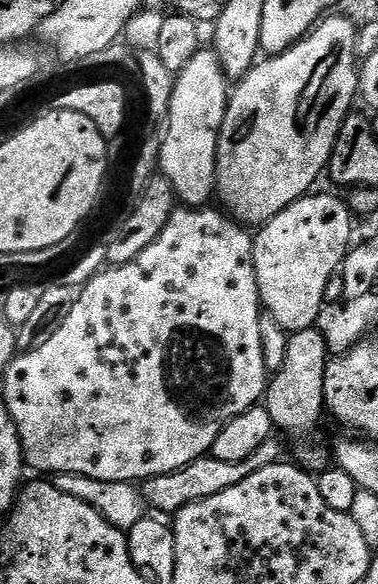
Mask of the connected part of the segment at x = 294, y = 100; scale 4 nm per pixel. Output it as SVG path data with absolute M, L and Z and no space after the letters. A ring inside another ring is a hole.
M324 17L302 42L284 54L252 66L244 78L238 79L239 87L230 91L225 120L219 129L215 177L218 193L223 193L222 205L248 227L262 227L314 187L311 185L318 180L319 173L322 175L328 169L343 122L356 105L361 73L355 53L357 26L347 18L331 17Z

